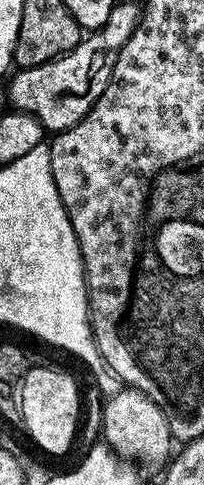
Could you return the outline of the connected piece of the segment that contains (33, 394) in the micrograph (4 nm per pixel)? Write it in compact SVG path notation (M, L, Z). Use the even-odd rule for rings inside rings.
M30 366L23 381L22 424L29 435L49 455L65 455L73 438L77 435L77 418L81 415L81 395L77 392L77 383L65 371L56 371L53 367Z

